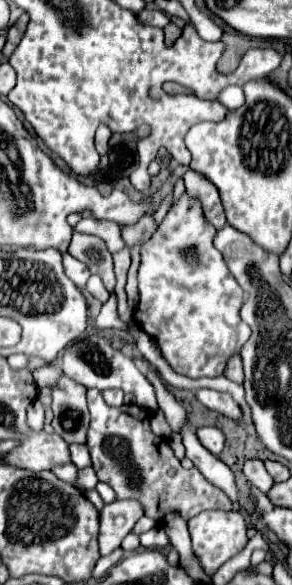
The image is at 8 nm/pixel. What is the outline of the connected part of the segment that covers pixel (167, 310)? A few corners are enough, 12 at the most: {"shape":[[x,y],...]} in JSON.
{"shape":[[183,192],[141,248],[135,320],[183,376],[251,336],[217,230]]}

